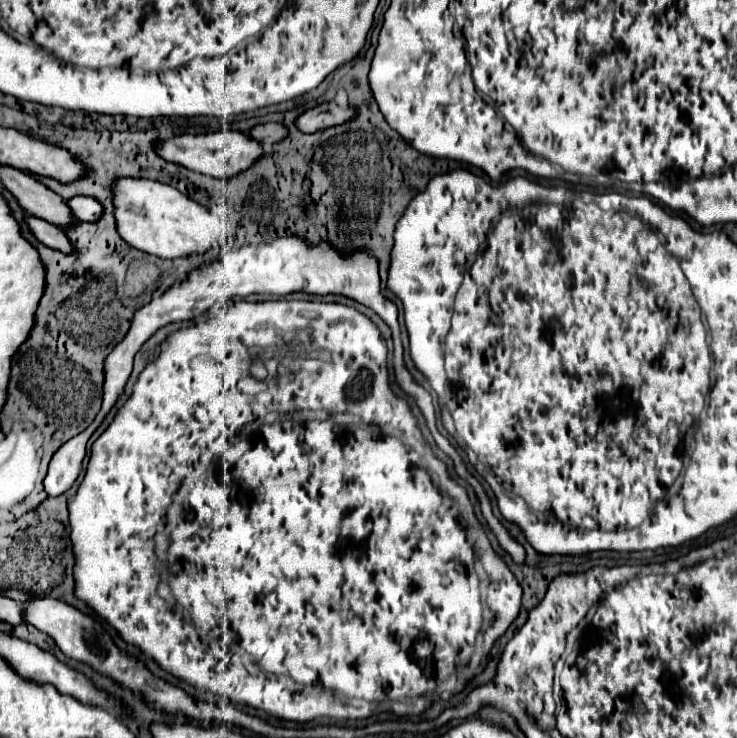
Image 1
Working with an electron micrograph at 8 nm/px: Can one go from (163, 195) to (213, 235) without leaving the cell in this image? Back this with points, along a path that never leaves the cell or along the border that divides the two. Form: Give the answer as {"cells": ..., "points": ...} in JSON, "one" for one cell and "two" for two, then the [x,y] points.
{"cells":"one","points":[[183,221]]}

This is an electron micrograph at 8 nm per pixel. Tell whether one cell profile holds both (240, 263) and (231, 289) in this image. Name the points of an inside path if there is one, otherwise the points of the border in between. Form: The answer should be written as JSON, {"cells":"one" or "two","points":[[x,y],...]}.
{"cells":"one","points":[[231,274]]}

